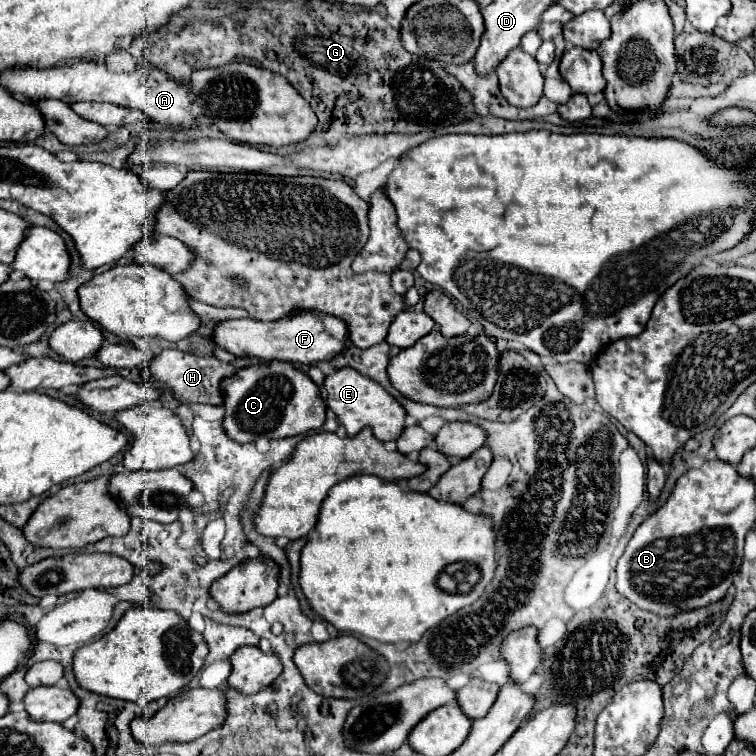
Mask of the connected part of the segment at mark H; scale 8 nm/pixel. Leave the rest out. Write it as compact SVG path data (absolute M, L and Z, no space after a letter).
M162 350L156 358L150 360L148 368L142 372L146 378L154 378L166 384L178 402L204 402L204 404L222 404L220 380L234 372L232 364L224 364L214 356L196 356L182 350Z

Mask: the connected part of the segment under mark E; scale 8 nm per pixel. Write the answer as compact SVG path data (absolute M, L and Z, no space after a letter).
M338 368L334 374L324 378L324 388L326 388L326 406L336 414L340 424L346 428L348 436L356 436L364 426L372 428L374 438L380 442L390 442L400 436L404 430L404 408L388 394L380 384L374 380L368 380L366 376L360 376L354 368Z

